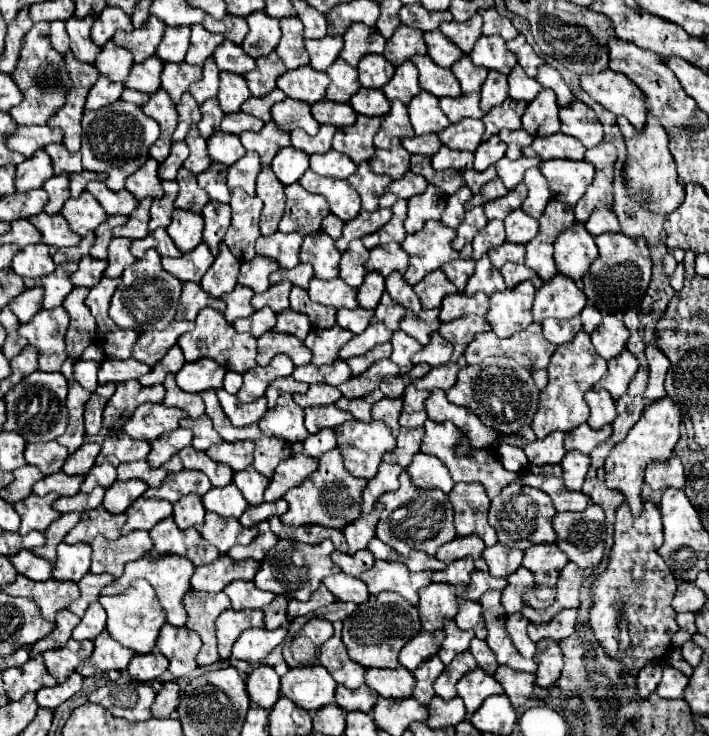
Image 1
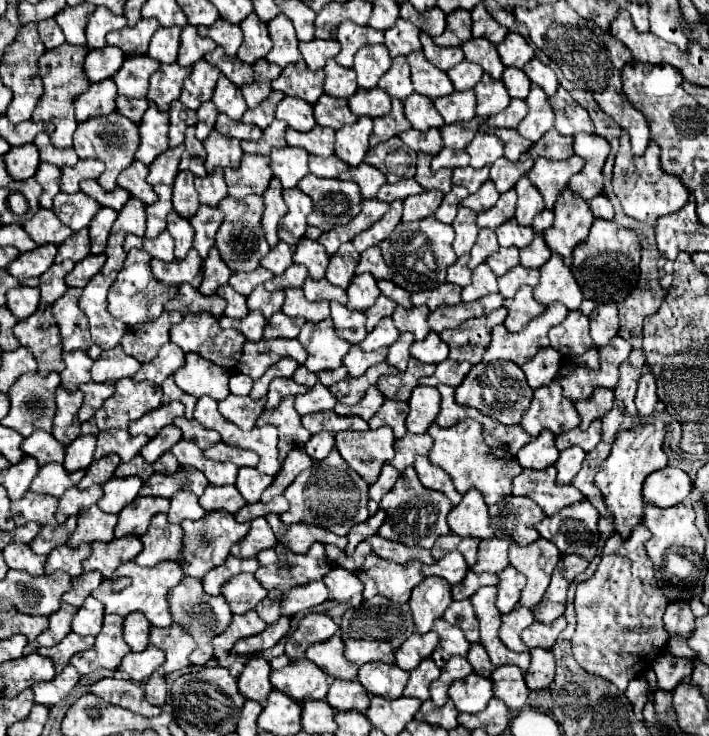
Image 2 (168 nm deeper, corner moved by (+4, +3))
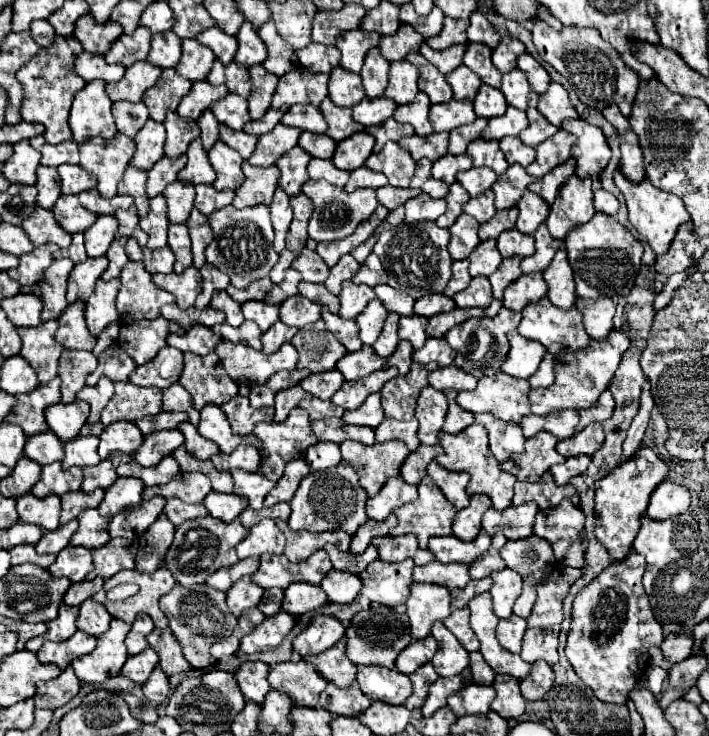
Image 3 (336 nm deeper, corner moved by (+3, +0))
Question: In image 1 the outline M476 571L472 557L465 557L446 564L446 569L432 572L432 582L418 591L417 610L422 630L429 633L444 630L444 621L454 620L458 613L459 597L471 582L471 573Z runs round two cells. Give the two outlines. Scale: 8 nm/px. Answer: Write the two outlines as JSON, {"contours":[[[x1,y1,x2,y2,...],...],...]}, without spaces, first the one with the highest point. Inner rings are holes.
{"contours":[[[465,557,446,564,446,569,432,572,431,580,436,583,449,583,456,588,460,597,471,582,471,573,476,571,472,557]],[[431,582,419,589,418,597,417,610,424,631,444,630,444,621,454,620,458,613,459,597,454,585]]]}

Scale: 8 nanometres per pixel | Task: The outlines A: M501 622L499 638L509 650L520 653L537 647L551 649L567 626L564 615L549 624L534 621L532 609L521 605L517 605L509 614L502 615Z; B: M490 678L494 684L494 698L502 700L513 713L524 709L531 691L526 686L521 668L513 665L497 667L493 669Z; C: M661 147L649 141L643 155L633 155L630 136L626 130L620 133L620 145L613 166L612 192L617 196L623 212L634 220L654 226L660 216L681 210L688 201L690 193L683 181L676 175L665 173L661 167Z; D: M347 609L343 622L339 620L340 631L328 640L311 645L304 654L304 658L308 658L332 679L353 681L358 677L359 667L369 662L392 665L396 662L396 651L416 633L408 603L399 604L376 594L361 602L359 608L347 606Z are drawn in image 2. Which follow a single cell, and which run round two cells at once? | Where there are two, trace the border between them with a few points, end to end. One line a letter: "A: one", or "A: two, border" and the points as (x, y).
A: two, border (533, 620), (520, 633), (521, 641), (526, 650)
B: one
C: one
D: two, border (339, 632), (343, 642), (343, 654), (358, 667)

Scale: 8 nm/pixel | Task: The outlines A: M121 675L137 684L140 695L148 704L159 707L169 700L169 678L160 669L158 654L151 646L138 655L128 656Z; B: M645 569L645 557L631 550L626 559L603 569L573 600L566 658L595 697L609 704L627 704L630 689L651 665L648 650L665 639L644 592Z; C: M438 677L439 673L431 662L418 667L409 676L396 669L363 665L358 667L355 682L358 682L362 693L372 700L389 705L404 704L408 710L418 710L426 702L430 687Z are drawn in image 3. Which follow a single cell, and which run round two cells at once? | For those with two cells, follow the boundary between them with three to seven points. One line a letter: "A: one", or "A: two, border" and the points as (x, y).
A: two, border (158, 666), (149, 676), (140, 687)
B: one
C: two, border (409, 676), (412, 691), (403, 703)

